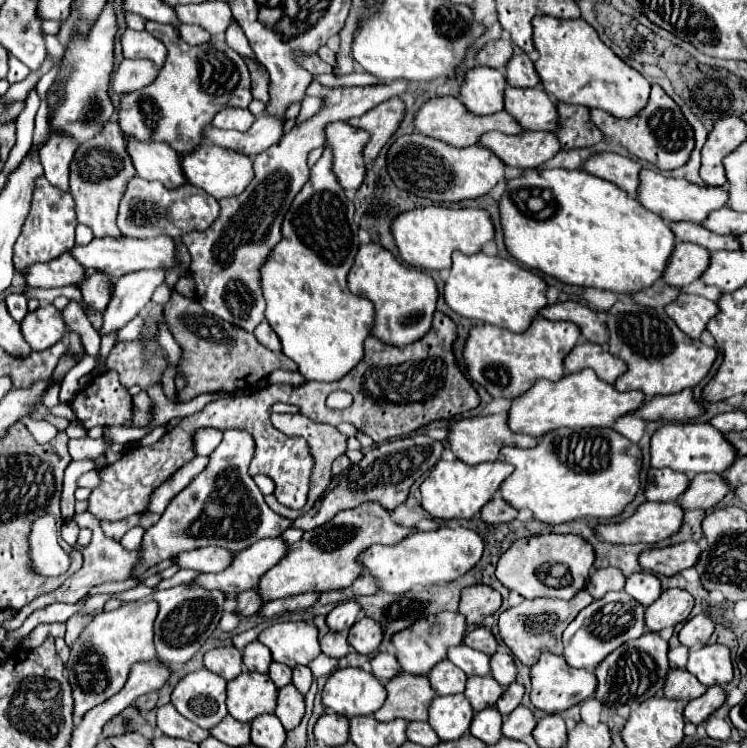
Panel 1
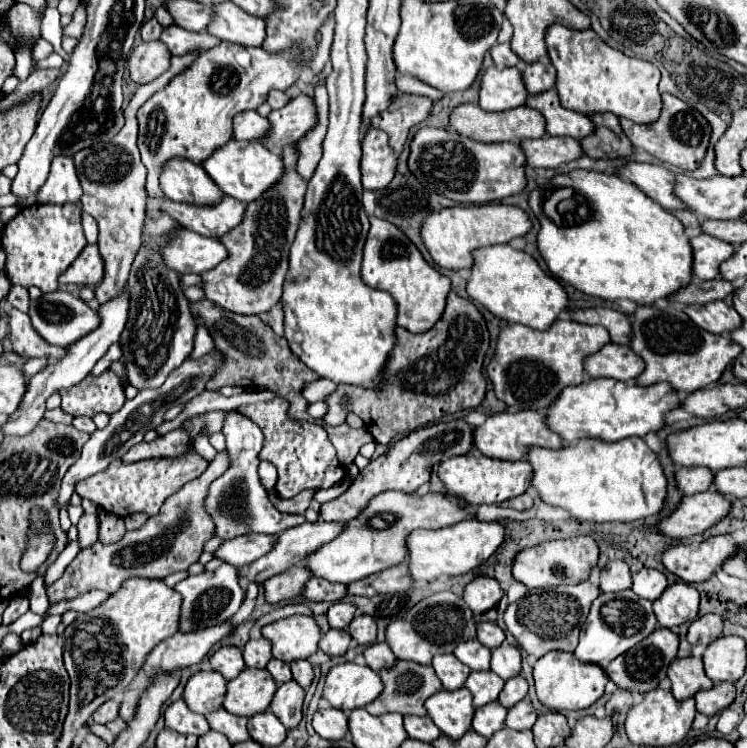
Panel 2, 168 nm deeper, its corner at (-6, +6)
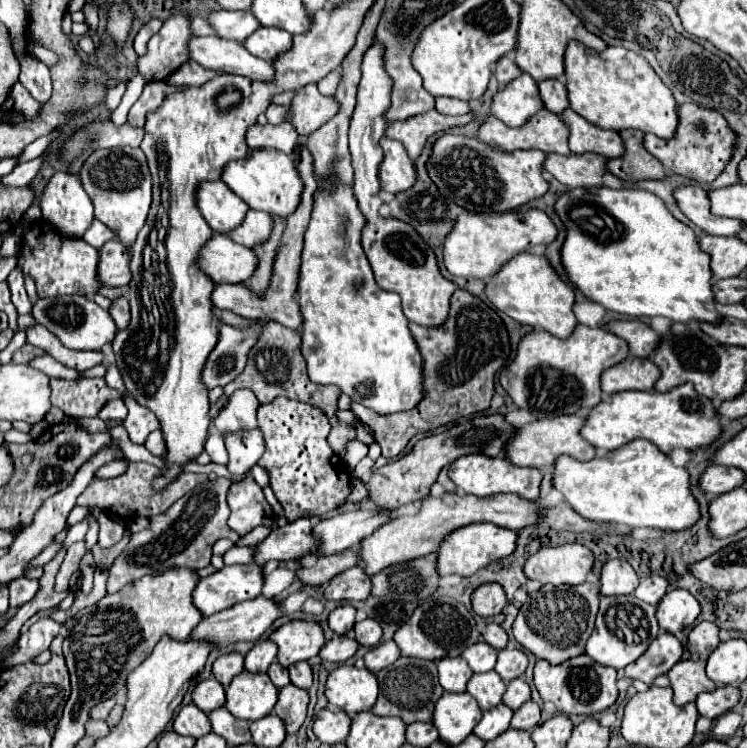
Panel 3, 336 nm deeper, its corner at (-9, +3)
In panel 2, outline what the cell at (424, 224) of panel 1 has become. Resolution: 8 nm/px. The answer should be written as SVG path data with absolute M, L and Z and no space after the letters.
M463 205L463 207L449 207L435 215L429 215L423 223L423 241L433 257L433 261L451 271L471 269L473 267L473 251L487 245L509 243L515 237L523 237L531 231L531 219L525 211L515 205Z

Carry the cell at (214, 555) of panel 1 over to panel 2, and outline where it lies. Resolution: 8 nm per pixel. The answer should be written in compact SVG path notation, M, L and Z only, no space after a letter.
M241 535L239 539L225 541L215 551L215 557L221 557L225 563L231 563L235 567L249 565L259 557L267 555L273 549L275 541L275 535Z

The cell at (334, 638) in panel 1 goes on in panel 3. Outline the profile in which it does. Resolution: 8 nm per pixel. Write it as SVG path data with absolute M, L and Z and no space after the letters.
M334 636L330 642L324 644L324 648L320 650L320 658L324 662L346 662L348 658L352 658L358 650L358 642L354 636Z

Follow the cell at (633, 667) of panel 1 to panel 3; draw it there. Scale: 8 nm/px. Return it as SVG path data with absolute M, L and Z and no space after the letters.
M662 632L636 662L624 668L624 674L630 680L640 680L652 686L652 682L660 674L666 674L680 660L680 656L682 656L680 640L670 632Z

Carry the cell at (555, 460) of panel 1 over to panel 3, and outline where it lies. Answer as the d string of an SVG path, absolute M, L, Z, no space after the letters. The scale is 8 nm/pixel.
M634 440L606 456L578 462L558 456L552 470L552 484L558 488L572 510L594 522L618 522L628 528L686 530L698 518L698 502L690 492L688 472L674 466L652 442Z

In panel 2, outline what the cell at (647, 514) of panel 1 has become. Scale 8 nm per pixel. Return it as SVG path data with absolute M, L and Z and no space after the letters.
M711 489L705 493L695 493L683 497L677 511L659 523L659 529L665 531L671 539L683 539L701 535L707 529L715 527L731 511L731 499Z

